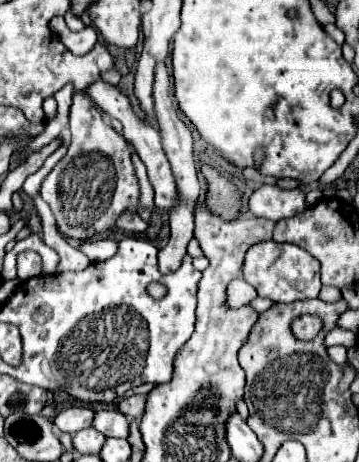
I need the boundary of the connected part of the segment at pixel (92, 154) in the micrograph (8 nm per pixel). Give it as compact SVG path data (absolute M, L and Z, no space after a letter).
M76 91L72 97L70 131L72 139L66 155L42 181L42 199L52 209L60 231L94 231L94 235L106 233L116 225L116 219L122 211L136 211L140 197L128 143L122 135L118 135L110 125L102 121L102 111L84 91Z

